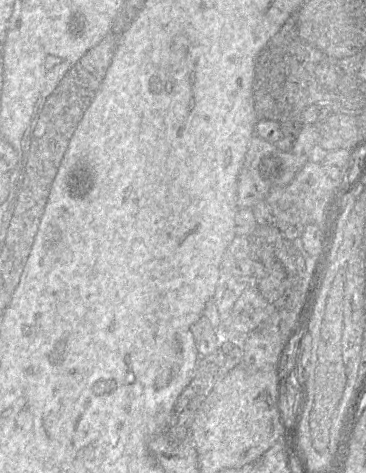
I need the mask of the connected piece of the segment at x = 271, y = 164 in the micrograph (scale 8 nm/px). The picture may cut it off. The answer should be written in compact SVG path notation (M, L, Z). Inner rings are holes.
M313 125L304 126L289 151L281 151L274 144L254 135L250 141L237 180L238 208L252 208L273 187L289 184L299 170L309 161L309 153L318 144L318 130Z

